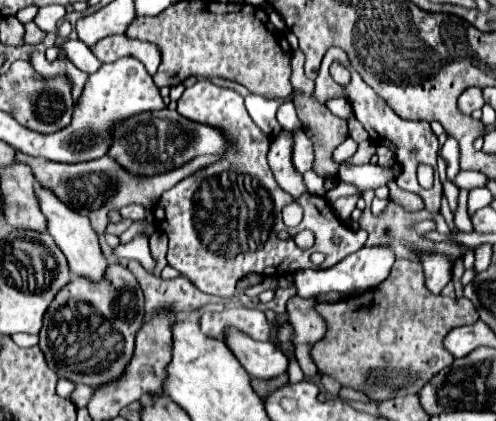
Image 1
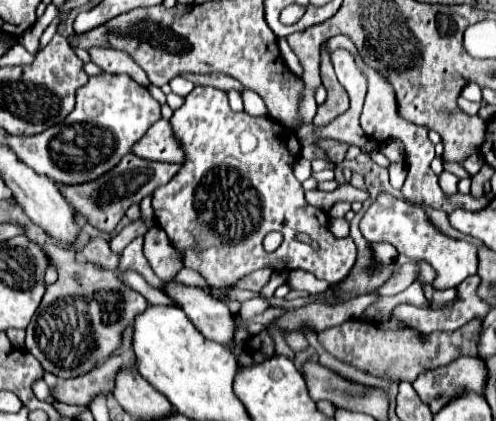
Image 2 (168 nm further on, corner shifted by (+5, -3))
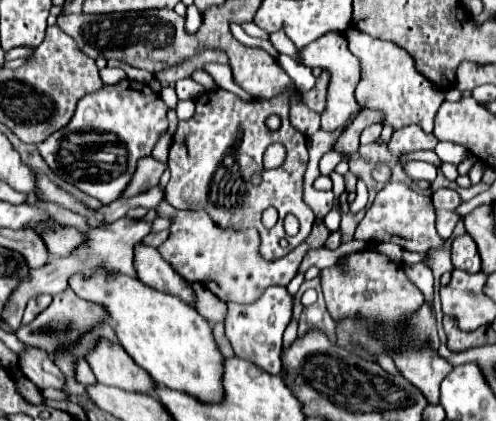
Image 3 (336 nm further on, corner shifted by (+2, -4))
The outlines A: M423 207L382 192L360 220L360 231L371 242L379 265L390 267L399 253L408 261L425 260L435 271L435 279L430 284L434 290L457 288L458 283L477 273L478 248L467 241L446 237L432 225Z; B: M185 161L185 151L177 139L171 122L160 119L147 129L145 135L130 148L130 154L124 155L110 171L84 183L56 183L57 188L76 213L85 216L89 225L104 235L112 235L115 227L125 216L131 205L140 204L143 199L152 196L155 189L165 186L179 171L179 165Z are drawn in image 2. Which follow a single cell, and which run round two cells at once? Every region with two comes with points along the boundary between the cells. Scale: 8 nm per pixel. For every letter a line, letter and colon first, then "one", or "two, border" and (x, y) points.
A: two, border (372, 244), (374, 242), (389, 243), (398, 253)
B: two, border (130, 154), (146, 160), (176, 163), (178, 165)

